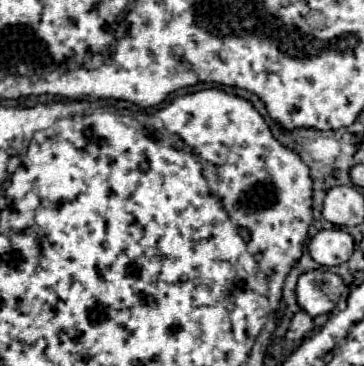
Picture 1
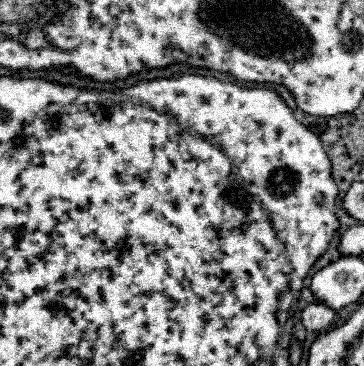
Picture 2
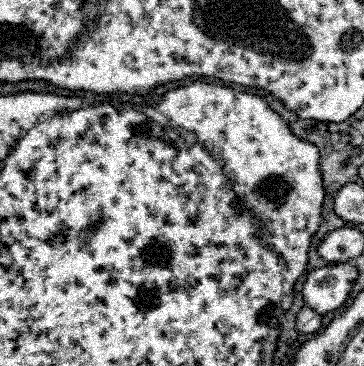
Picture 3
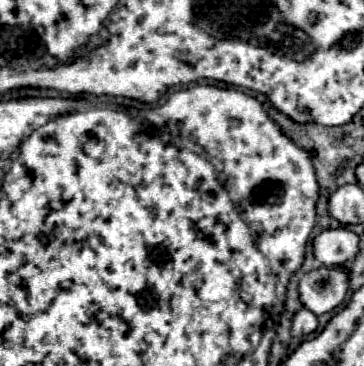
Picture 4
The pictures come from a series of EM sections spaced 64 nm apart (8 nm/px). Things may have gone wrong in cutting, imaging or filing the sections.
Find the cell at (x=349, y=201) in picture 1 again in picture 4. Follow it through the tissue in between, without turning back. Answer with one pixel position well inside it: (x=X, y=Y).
(x=350, y=205)

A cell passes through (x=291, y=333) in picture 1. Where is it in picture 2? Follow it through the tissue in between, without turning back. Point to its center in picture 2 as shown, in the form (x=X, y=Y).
(x=315, y=318)

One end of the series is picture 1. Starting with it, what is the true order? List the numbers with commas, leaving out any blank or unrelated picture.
1, 4, 3, 2

